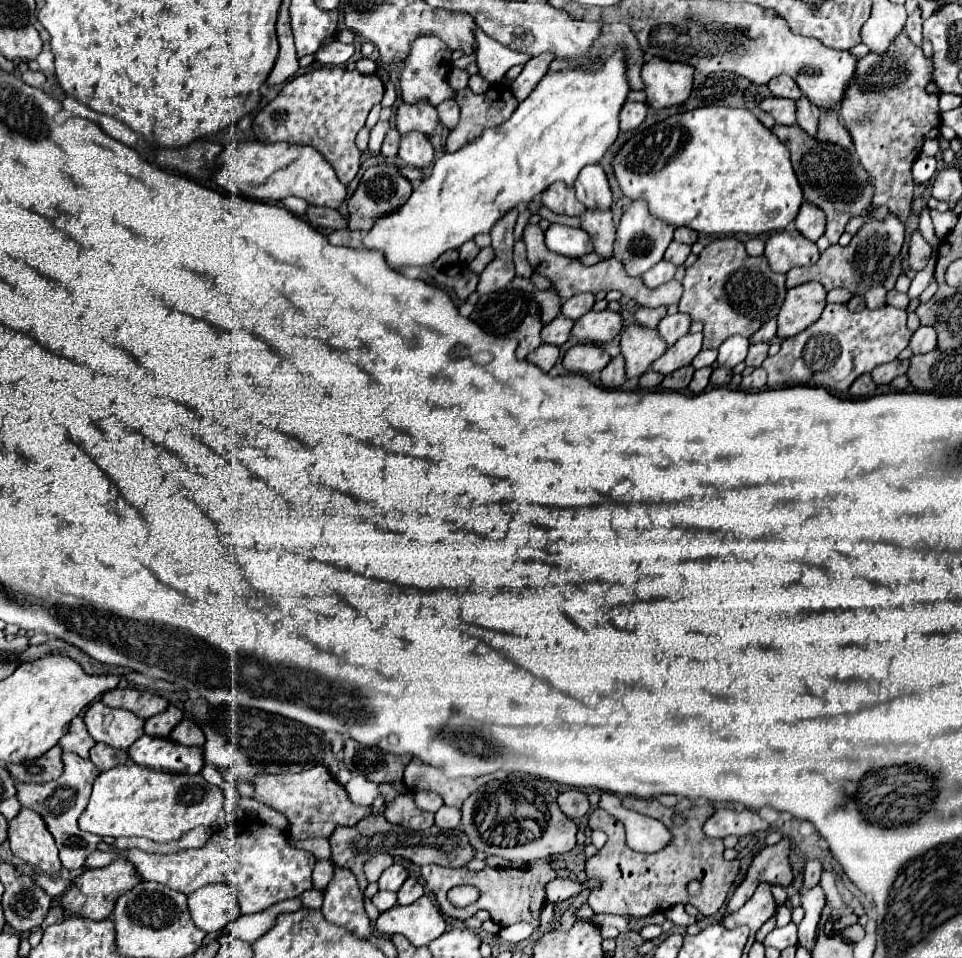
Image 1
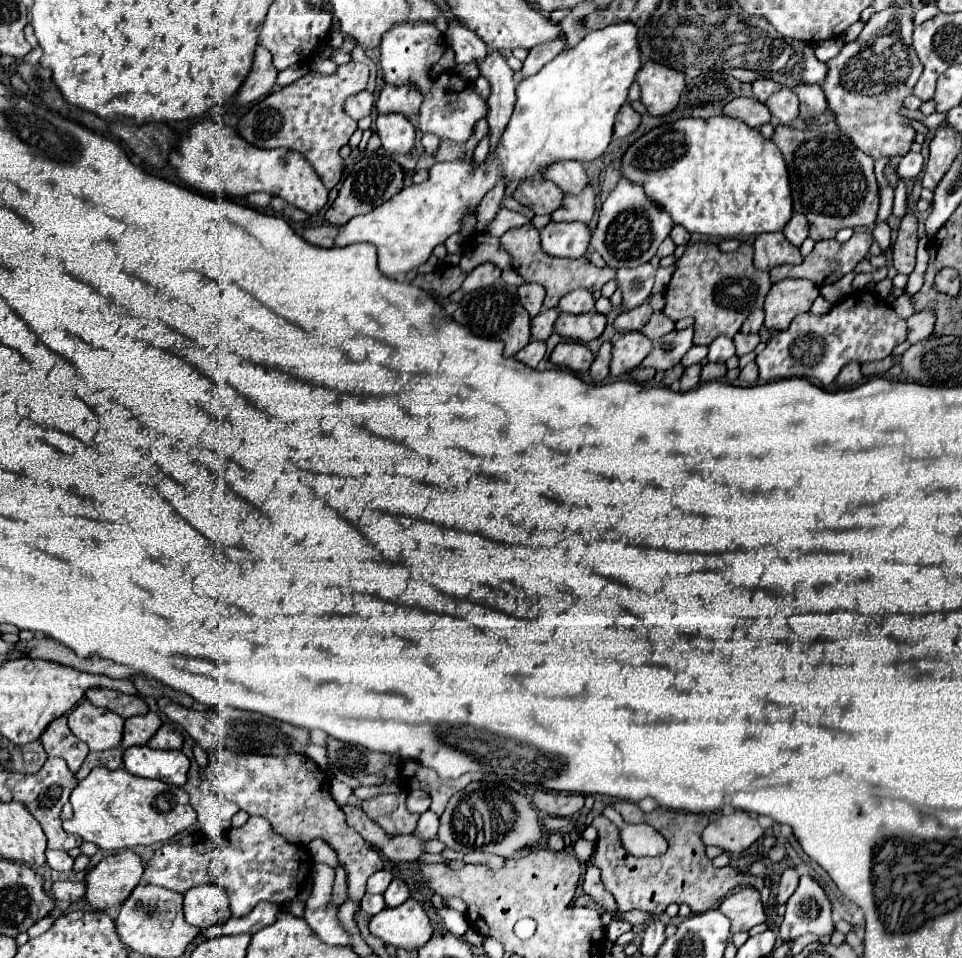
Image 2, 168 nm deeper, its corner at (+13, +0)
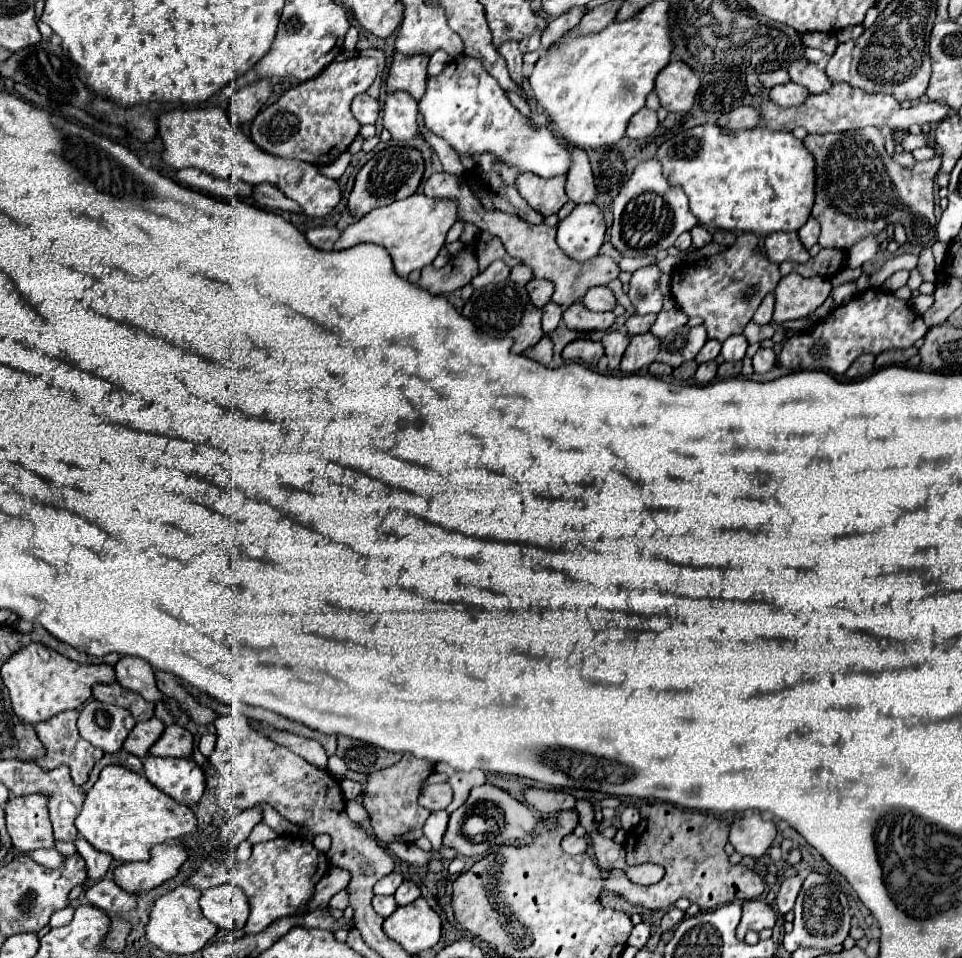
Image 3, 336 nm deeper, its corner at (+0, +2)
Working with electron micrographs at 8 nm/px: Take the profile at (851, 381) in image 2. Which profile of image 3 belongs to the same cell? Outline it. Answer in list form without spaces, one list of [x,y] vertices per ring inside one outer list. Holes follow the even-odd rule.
[[[862,354],[858,360],[854,360],[854,364],[846,370],[846,376],[850,380],[860,380],[866,378],[870,372],[874,370],[874,354]]]

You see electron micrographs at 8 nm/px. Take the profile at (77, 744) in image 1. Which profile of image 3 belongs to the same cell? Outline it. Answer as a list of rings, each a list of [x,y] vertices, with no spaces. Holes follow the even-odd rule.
[[[66,710],[62,714],[56,714],[44,722],[38,722],[36,734],[38,740],[44,744],[46,748],[46,756],[44,758],[36,758],[34,762],[42,768],[42,770],[54,770],[58,766],[68,766],[70,768],[70,776],[76,784],[84,784],[90,776],[90,770],[94,768],[94,764],[104,756],[104,752],[100,748],[94,748],[90,742],[86,742],[76,728],[76,720],[78,720],[78,710]]]

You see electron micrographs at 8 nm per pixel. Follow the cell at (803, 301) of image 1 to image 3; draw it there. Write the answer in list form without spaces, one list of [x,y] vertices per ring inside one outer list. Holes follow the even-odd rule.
[[[788,274],[782,276],[778,282],[774,296],[774,322],[782,324],[788,320],[798,320],[814,312],[818,306],[824,304],[824,300],[830,296],[832,284],[826,278],[812,276],[804,278],[800,274]]]

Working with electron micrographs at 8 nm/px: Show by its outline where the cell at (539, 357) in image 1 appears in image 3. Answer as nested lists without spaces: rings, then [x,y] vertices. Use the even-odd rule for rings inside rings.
[[[544,336],[536,346],[526,348],[524,356],[540,362],[540,364],[548,364],[552,360],[552,340],[548,336]]]

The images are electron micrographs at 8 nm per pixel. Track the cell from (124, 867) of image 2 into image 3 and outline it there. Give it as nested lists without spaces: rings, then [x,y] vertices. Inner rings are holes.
[[[158,844],[150,850],[148,862],[126,862],[114,870],[114,880],[124,890],[142,892],[160,886],[162,882],[174,878],[180,866],[188,858],[188,850],[184,844]]]

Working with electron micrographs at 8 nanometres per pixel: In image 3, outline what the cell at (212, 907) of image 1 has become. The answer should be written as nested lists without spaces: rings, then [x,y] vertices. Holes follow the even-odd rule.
[[[222,884],[202,892],[200,908],[210,922],[224,930],[244,928],[250,914],[246,894],[234,884]]]

